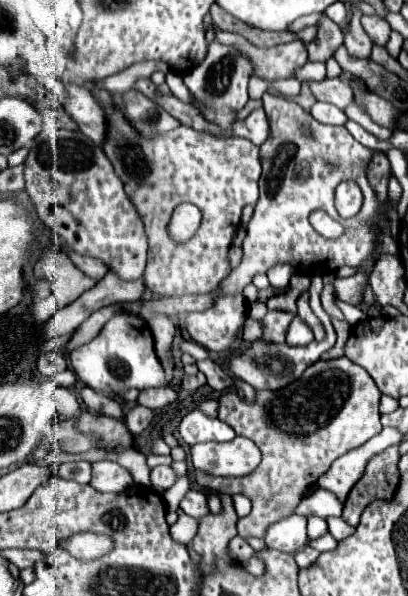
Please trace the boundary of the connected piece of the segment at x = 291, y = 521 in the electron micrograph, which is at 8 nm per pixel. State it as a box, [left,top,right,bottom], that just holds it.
[276,516,308,554]

